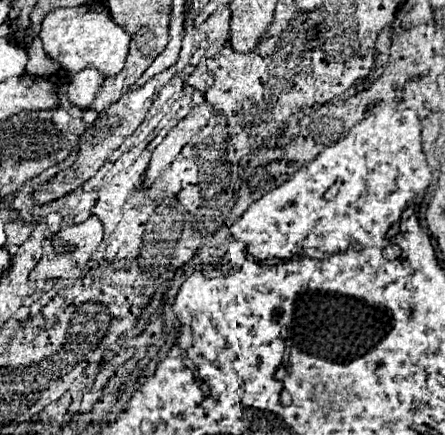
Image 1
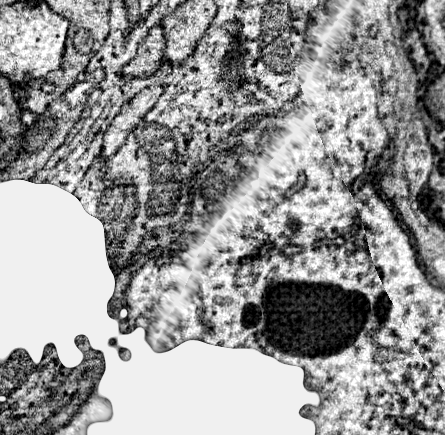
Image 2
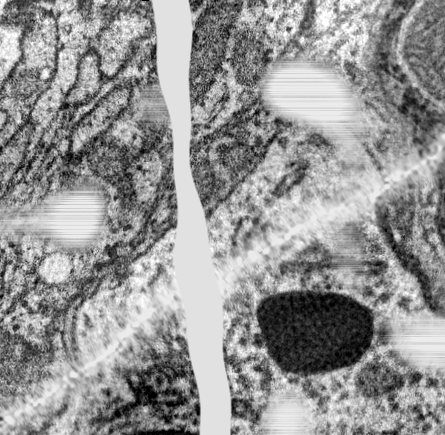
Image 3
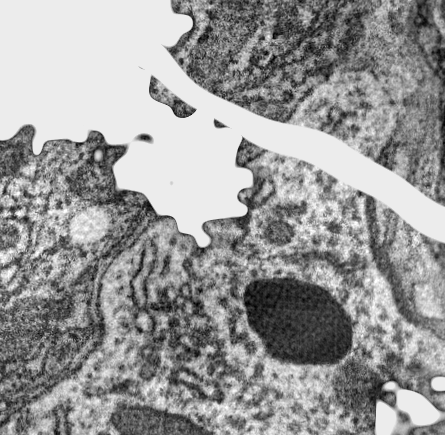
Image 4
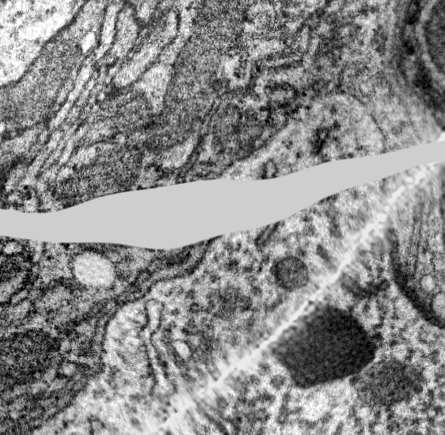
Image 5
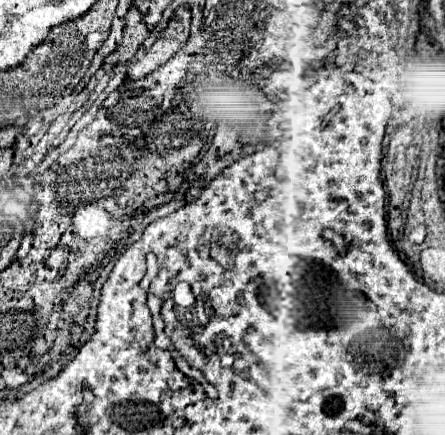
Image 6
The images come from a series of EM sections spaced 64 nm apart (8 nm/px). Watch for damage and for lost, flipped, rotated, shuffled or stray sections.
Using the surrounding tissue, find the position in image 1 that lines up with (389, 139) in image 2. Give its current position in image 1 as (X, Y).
(436, 176)

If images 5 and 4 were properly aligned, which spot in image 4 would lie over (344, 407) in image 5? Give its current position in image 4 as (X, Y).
(318, 393)

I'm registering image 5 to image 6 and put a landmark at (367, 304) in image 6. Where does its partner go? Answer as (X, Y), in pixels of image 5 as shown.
(379, 342)

